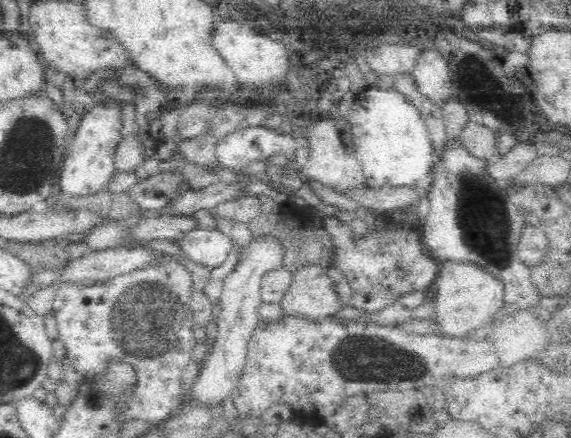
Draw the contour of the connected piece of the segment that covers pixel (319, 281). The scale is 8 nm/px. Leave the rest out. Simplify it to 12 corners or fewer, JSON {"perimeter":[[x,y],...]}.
{"perimeter":[[304,265],[282,298],[285,315],[343,314],[327,268]]}

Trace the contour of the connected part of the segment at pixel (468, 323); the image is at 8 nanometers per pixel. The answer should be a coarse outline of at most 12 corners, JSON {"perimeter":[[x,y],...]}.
{"perimeter":[[439,264],[430,330],[464,338],[504,306],[486,270]]}

